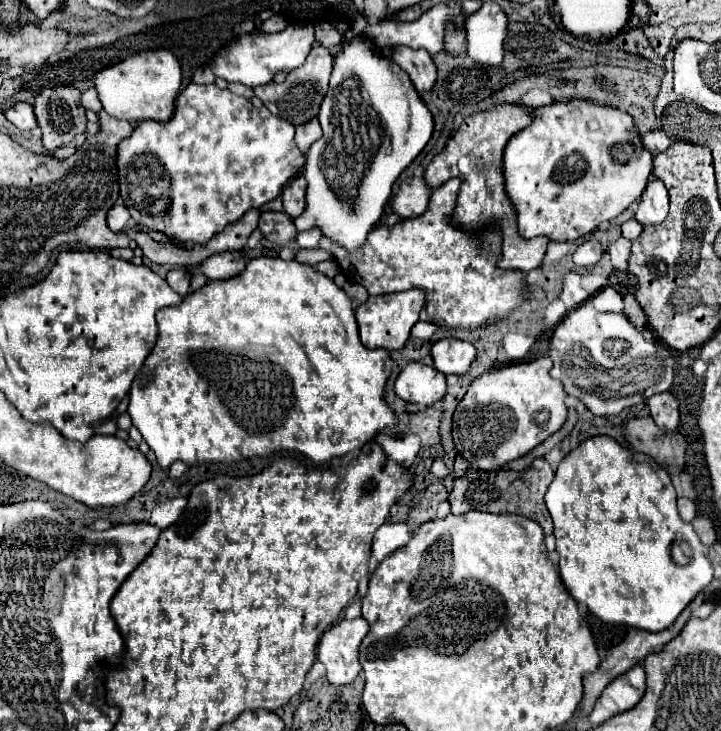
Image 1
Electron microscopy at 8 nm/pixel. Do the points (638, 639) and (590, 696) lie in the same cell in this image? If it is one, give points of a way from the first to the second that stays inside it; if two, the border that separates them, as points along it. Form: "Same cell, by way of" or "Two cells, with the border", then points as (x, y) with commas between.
Same cell, by way of (623, 649)

